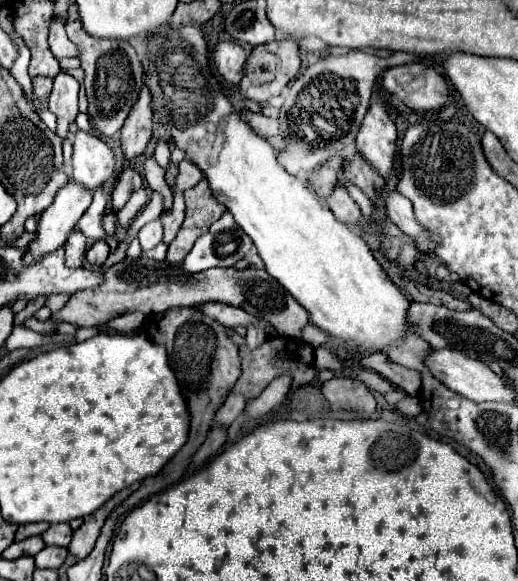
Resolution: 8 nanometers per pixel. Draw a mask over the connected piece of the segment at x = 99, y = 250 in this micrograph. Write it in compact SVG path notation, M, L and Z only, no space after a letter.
M96 241L96 243L92 243L90 249L86 251L86 261L88 261L92 267L100 267L100 265L106 261L108 253L110 253L108 243L106 243L106 241Z

